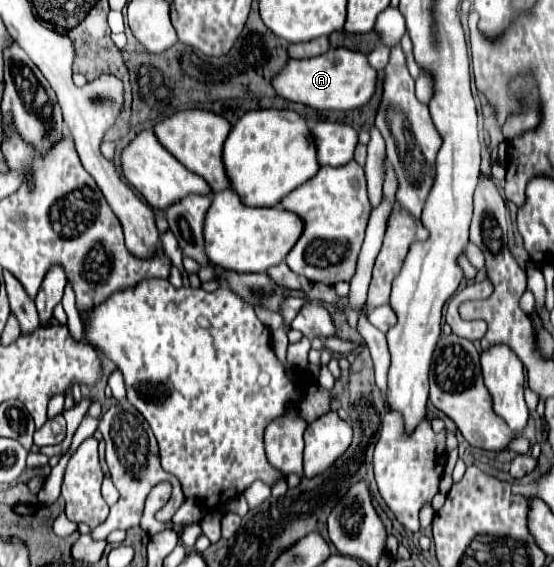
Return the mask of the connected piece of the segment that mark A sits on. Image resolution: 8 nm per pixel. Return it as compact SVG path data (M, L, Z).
M333 48L317 58L291 58L285 70L273 78L273 86L279 96L291 102L301 102L315 110L355 110L373 98L377 86L377 70L369 66L365 54L347 48Z

